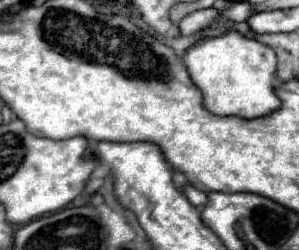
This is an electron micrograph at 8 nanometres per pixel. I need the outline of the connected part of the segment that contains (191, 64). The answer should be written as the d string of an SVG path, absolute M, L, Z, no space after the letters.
M228 30L222 36L204 38L182 56L190 78L204 94L204 106L218 116L238 116L238 118L258 118L266 116L280 106L274 94L276 76L276 54L268 44L240 34L238 30Z

